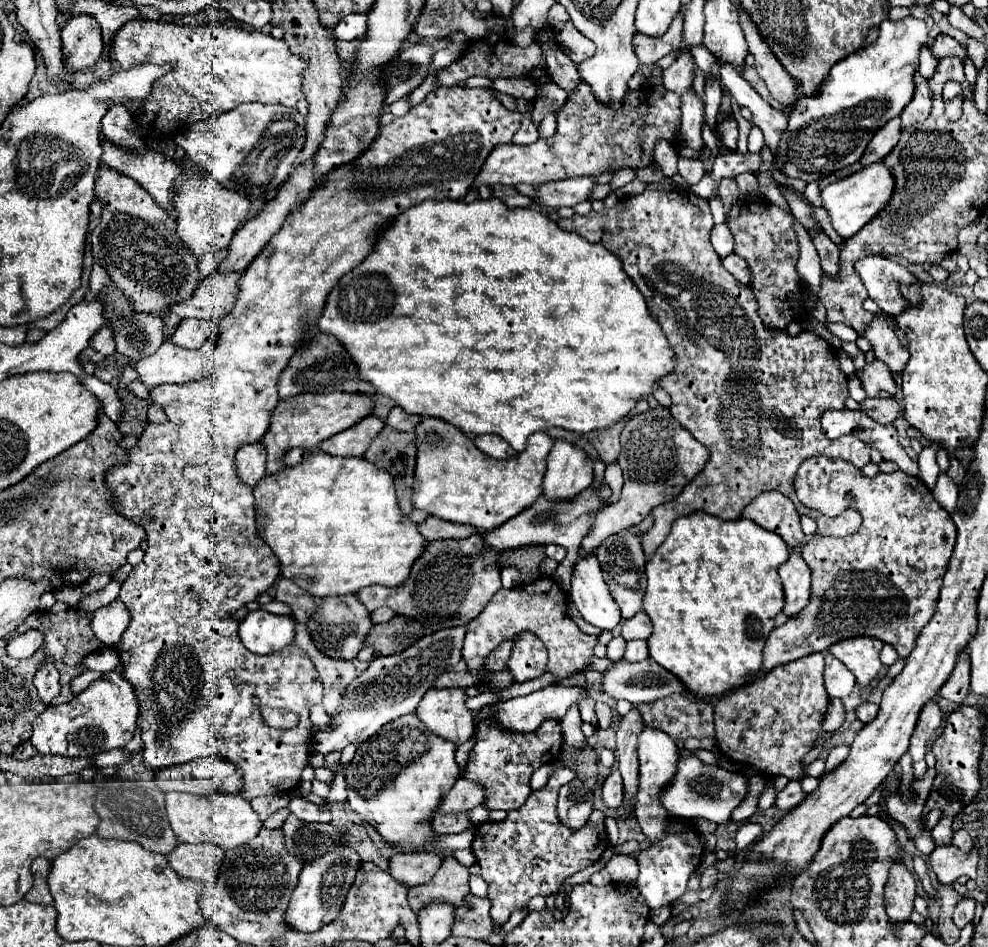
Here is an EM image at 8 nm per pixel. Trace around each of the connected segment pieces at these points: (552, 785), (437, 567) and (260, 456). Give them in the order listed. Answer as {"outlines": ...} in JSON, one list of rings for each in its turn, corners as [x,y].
{"outlines":[[[[568,767],[556,769],[546,787],[532,791],[520,809],[508,811],[504,821],[488,821],[476,827],[472,853],[476,855],[478,865],[482,867],[482,877],[488,883],[488,899],[492,903],[490,917],[494,923],[504,925],[514,911],[528,907],[530,899],[536,895],[556,895],[570,875],[594,865],[606,851],[608,839],[602,811],[594,811],[580,829],[568,829],[558,819],[558,789],[574,777],[576,773]]],[[[480,533],[466,539],[440,539],[430,541],[424,553],[412,565],[412,571],[404,585],[386,589],[382,585],[364,587],[356,593],[358,601],[374,611],[378,607],[390,607],[396,615],[414,617],[430,629],[446,629],[462,623],[470,623],[488,605],[500,585],[500,569],[496,569],[496,549],[482,541]]],[[[262,443],[244,445],[236,453],[236,471],[242,483],[256,487],[266,475],[266,453]]]]}

